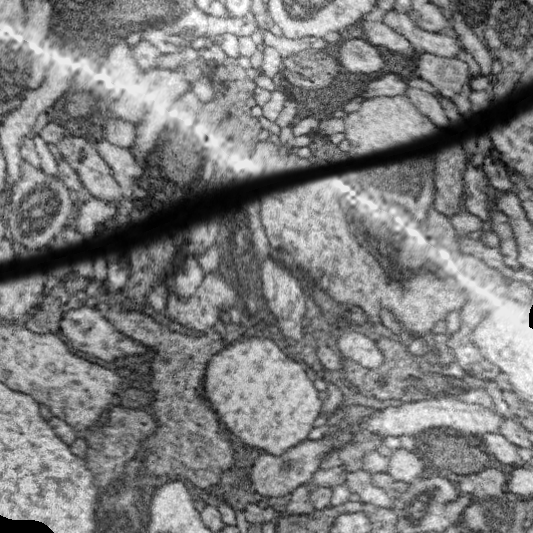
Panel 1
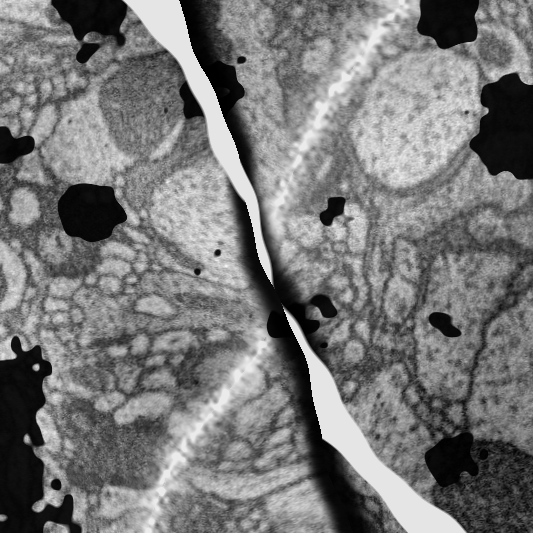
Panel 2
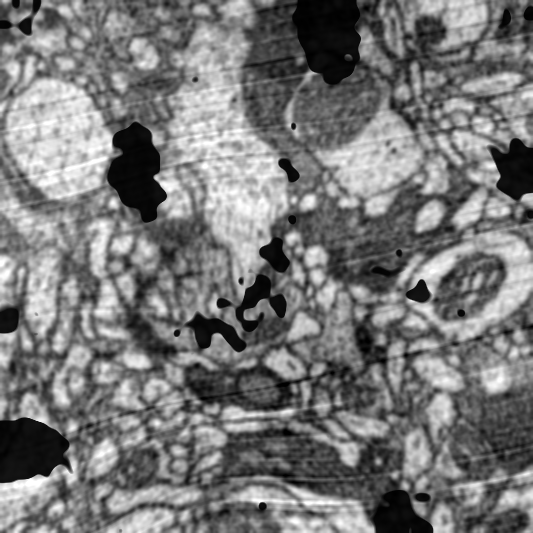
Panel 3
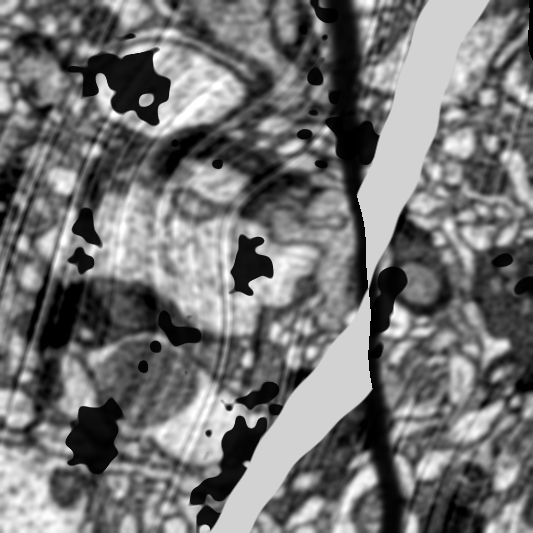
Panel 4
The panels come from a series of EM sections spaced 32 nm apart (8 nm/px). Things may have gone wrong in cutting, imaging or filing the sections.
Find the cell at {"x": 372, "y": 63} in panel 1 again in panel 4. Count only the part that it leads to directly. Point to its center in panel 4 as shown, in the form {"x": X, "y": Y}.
{"x": 306, "y": 480}

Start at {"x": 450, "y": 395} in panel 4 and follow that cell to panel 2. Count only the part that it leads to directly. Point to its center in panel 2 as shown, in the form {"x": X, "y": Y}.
{"x": 107, "y": 404}

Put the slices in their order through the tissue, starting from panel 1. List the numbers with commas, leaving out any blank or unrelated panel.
1, 2, 3, 4

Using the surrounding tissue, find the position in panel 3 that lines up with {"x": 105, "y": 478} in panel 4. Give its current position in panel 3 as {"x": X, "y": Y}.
{"x": 426, "y": 68}

